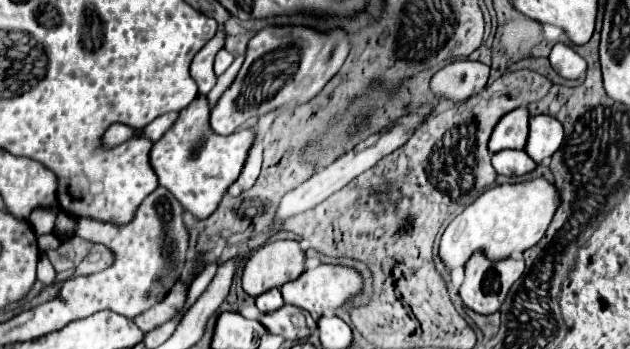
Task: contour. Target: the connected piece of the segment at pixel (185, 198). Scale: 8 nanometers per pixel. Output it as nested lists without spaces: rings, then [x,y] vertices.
[[[198,95],[178,115],[174,125],[152,145],[150,165],[158,177],[158,185],[168,189],[186,211],[194,217],[208,217],[242,169],[242,159],[246,159],[252,137],[252,129],[242,129],[228,137],[214,133],[208,99],[206,95]]]

